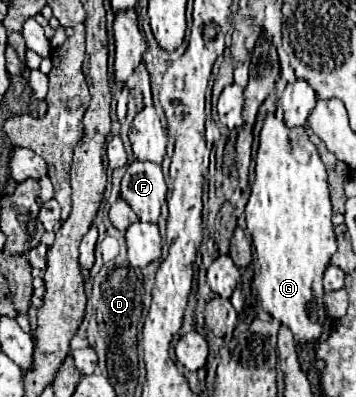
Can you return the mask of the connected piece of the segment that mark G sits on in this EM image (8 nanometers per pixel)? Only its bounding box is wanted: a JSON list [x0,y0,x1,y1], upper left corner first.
[246,111,336,347]

